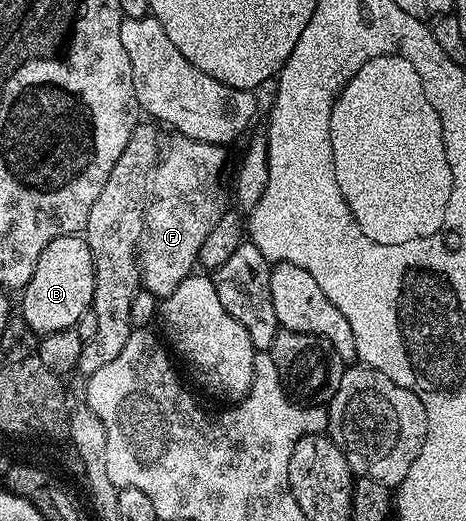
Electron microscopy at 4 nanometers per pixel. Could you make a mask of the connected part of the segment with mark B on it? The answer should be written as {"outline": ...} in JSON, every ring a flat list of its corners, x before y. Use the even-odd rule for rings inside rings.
{"outline":[[65,234,52,240,36,256,26,295,22,298,22,318,38,336,69,330,83,321,94,301,94,261,85,237]]}

